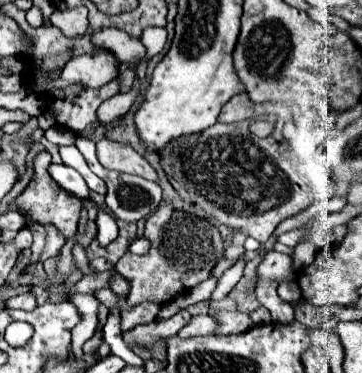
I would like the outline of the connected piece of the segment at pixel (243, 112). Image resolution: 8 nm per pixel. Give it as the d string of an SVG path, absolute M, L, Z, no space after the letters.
M247 94L233 96L219 114L219 122L239 122L239 120L253 120L261 114L267 114L263 104L253 104Z

